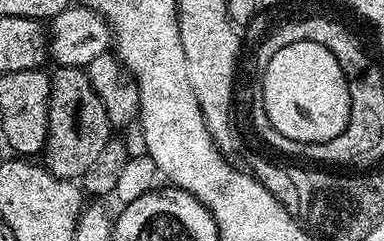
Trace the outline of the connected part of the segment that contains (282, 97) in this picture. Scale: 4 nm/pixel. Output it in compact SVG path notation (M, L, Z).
M300 42L291 43L289 46L282 47L274 59L270 60L269 66L262 72L264 82L260 85L260 97L264 100L262 103L263 116L269 121L278 131L282 131L282 135L286 135L287 139L298 139L306 143L322 143L337 137L346 127L346 123L350 119L350 91L348 90L350 81L344 76L342 67L338 67L338 59L334 59L334 55L330 55L330 51L326 51L326 47L319 46L318 43Z

